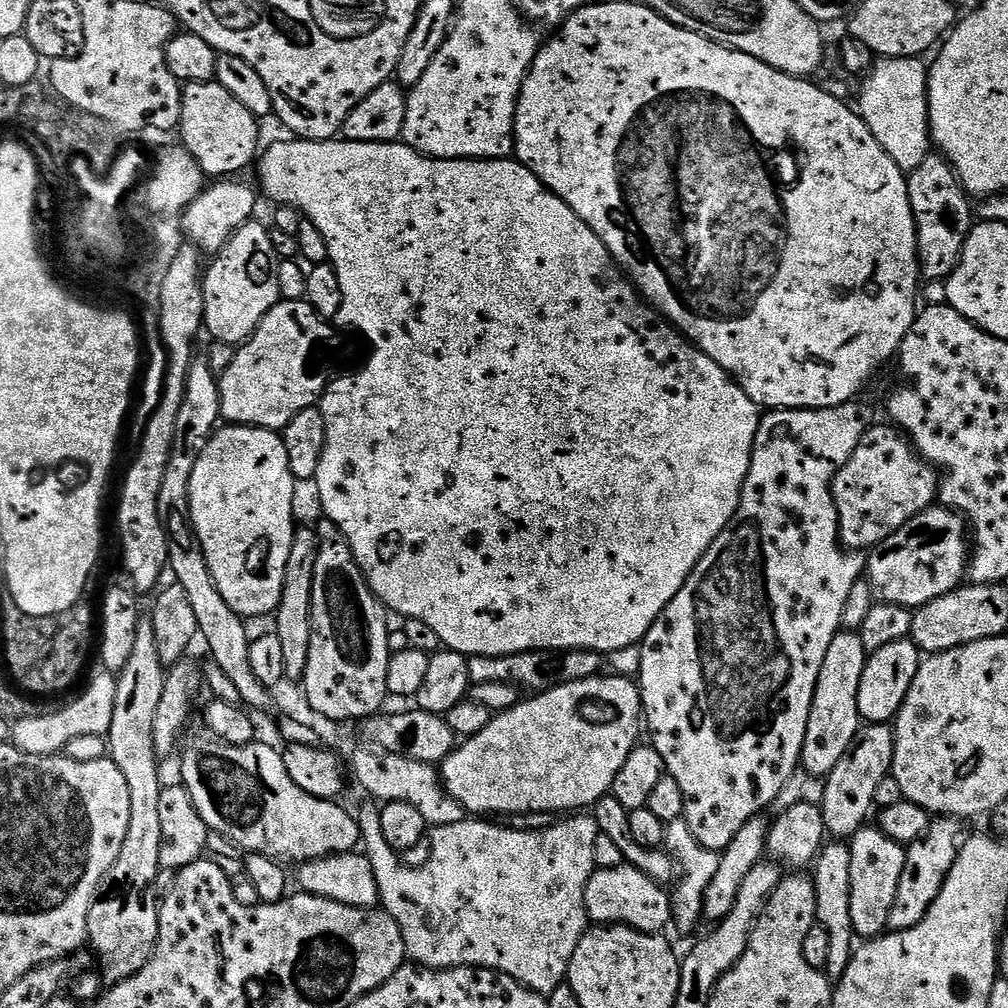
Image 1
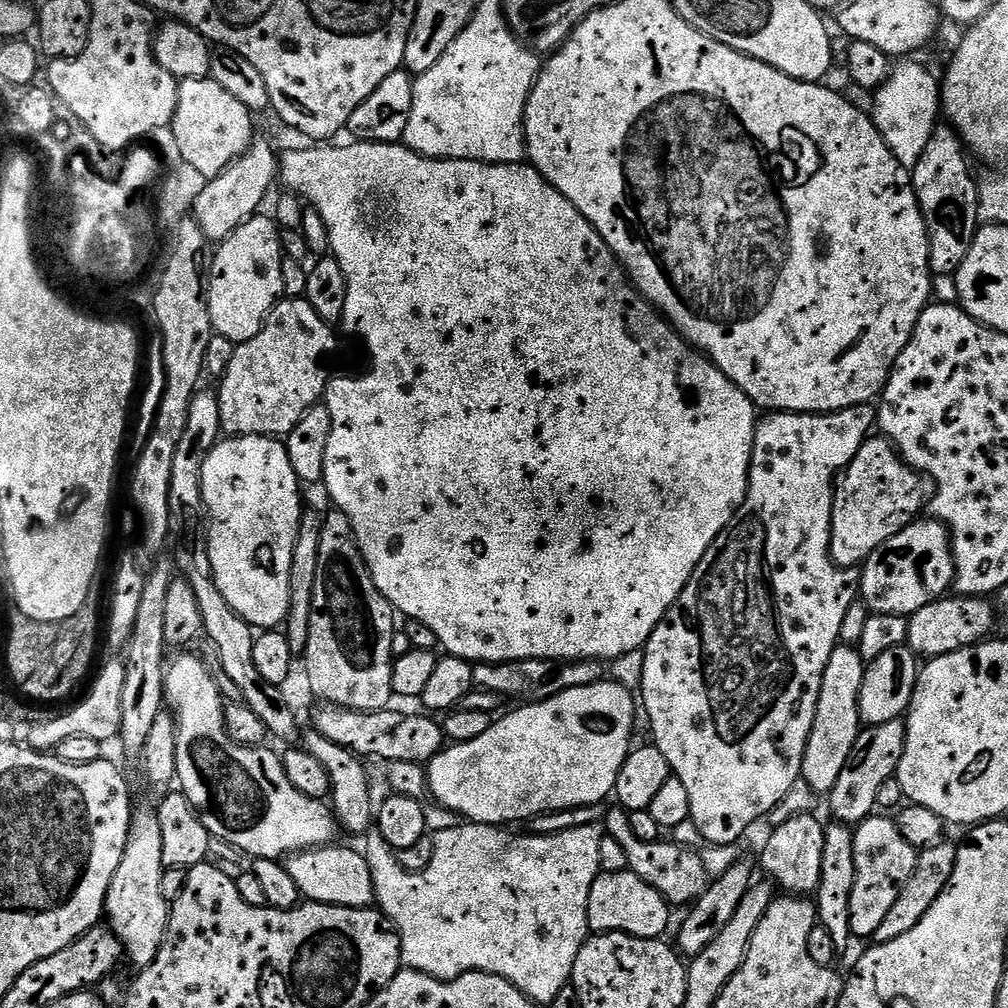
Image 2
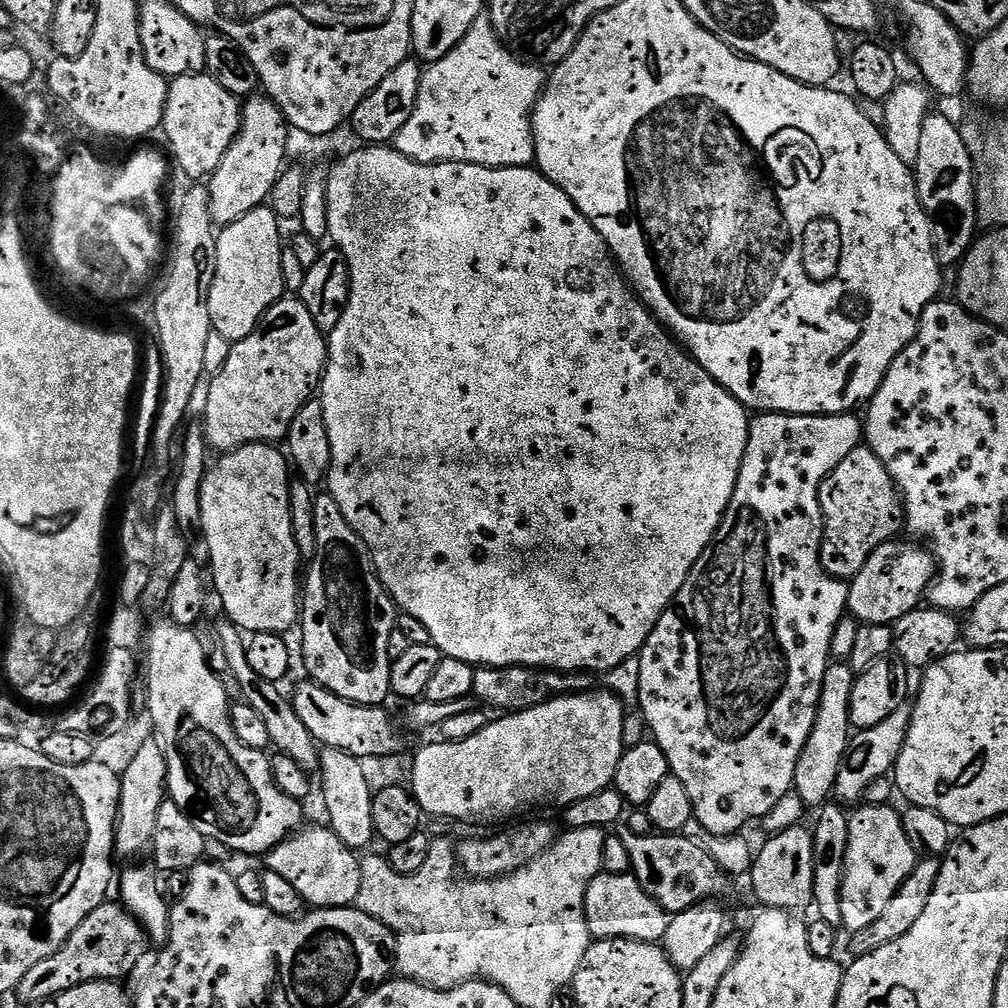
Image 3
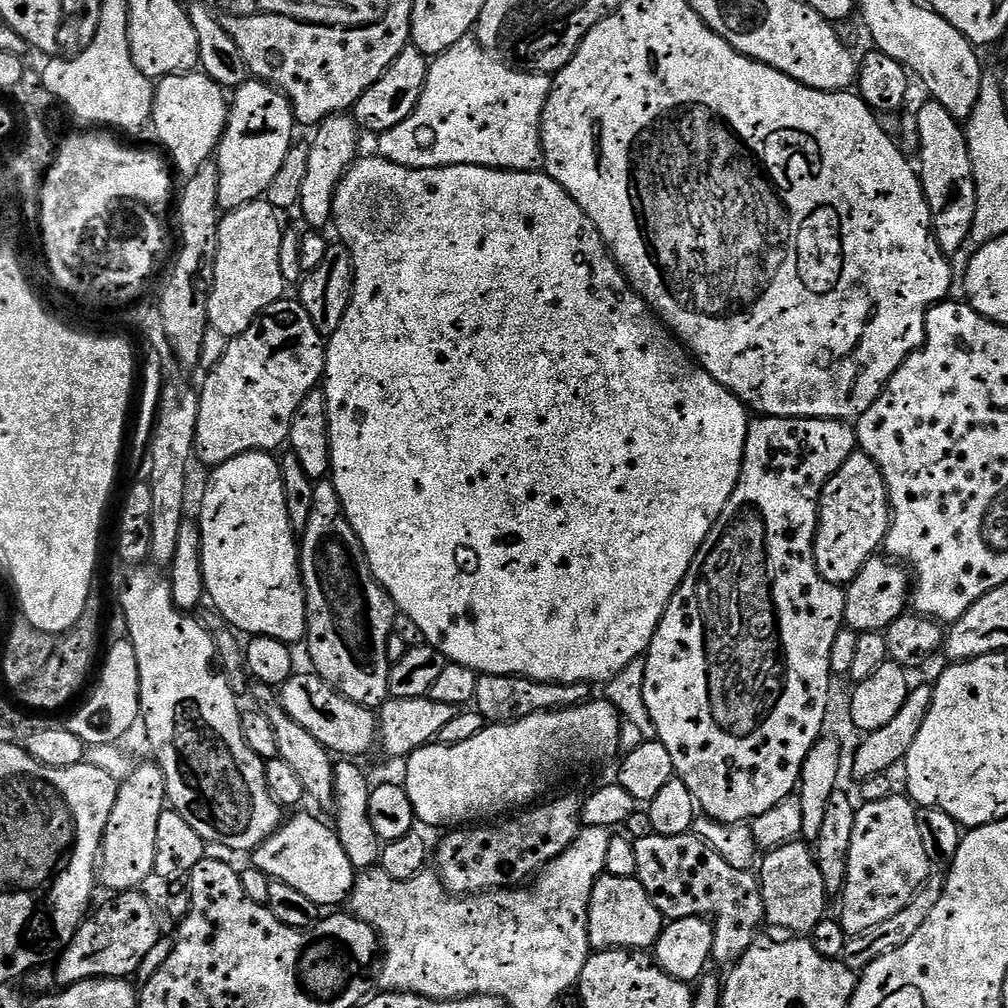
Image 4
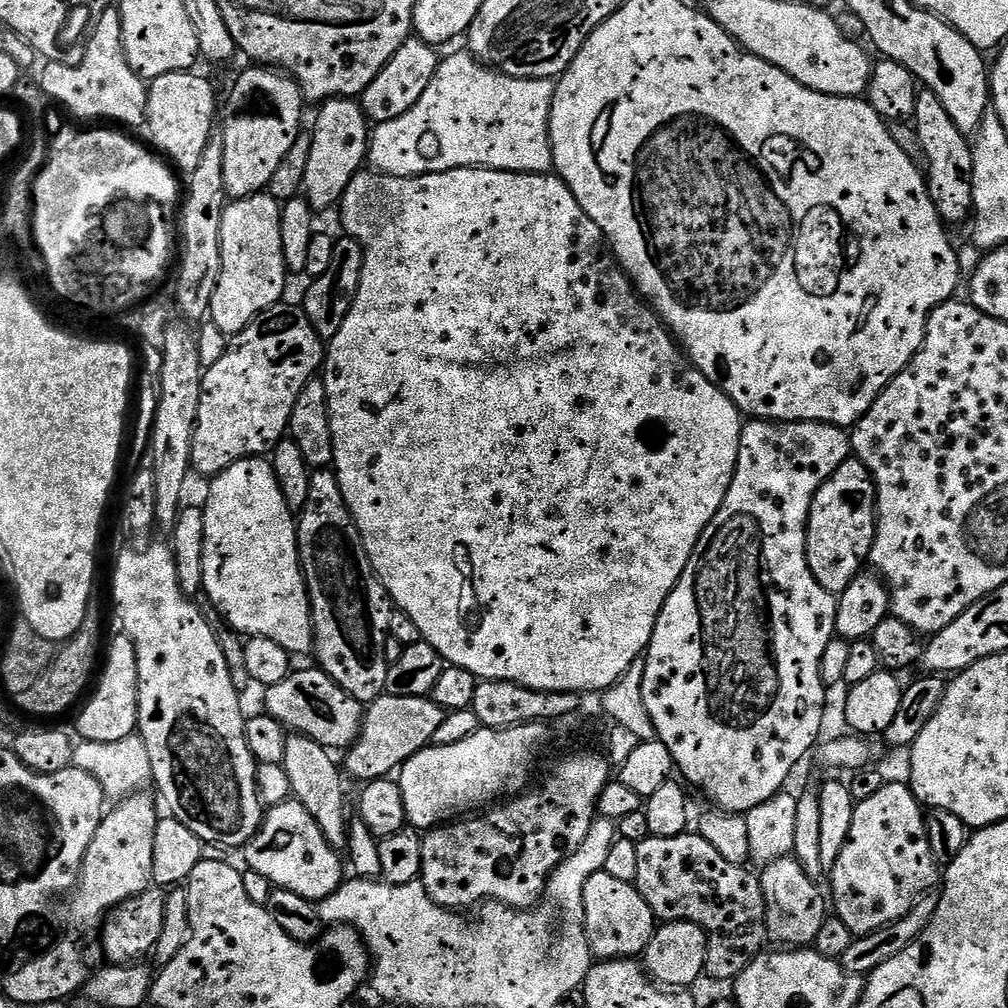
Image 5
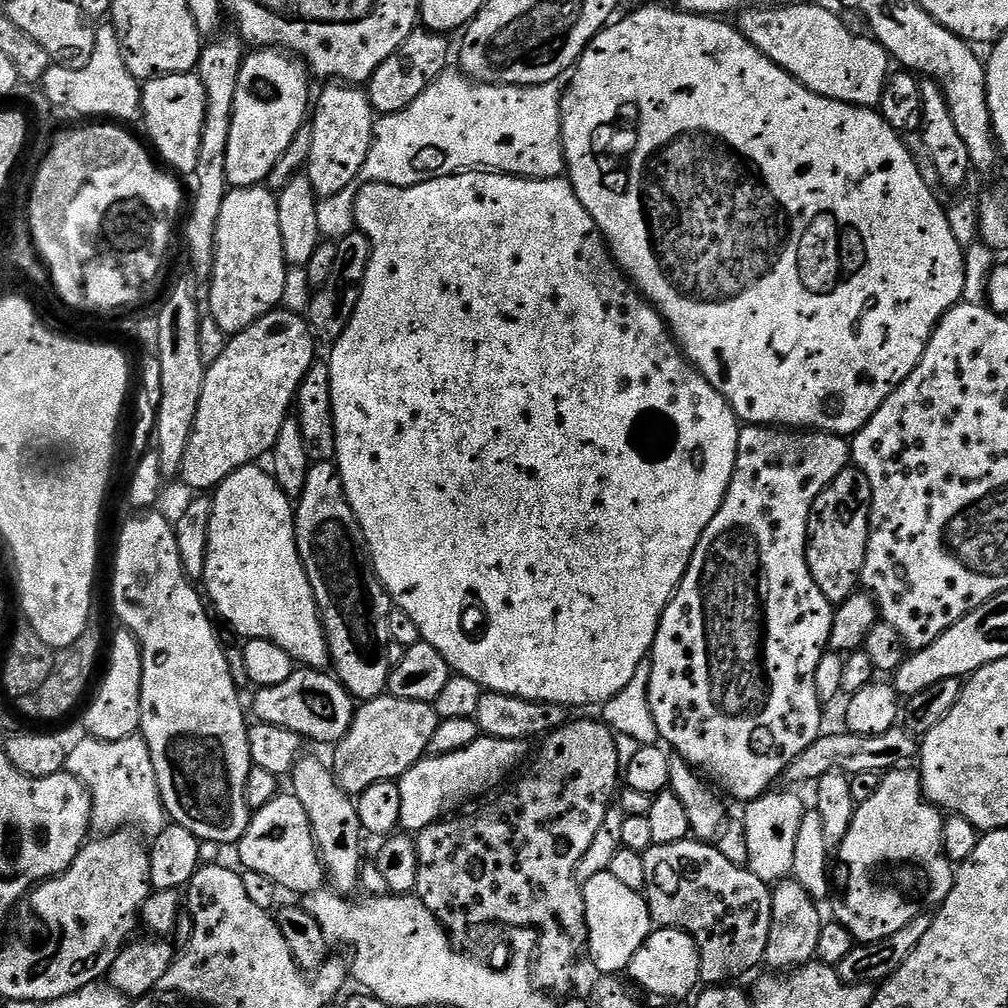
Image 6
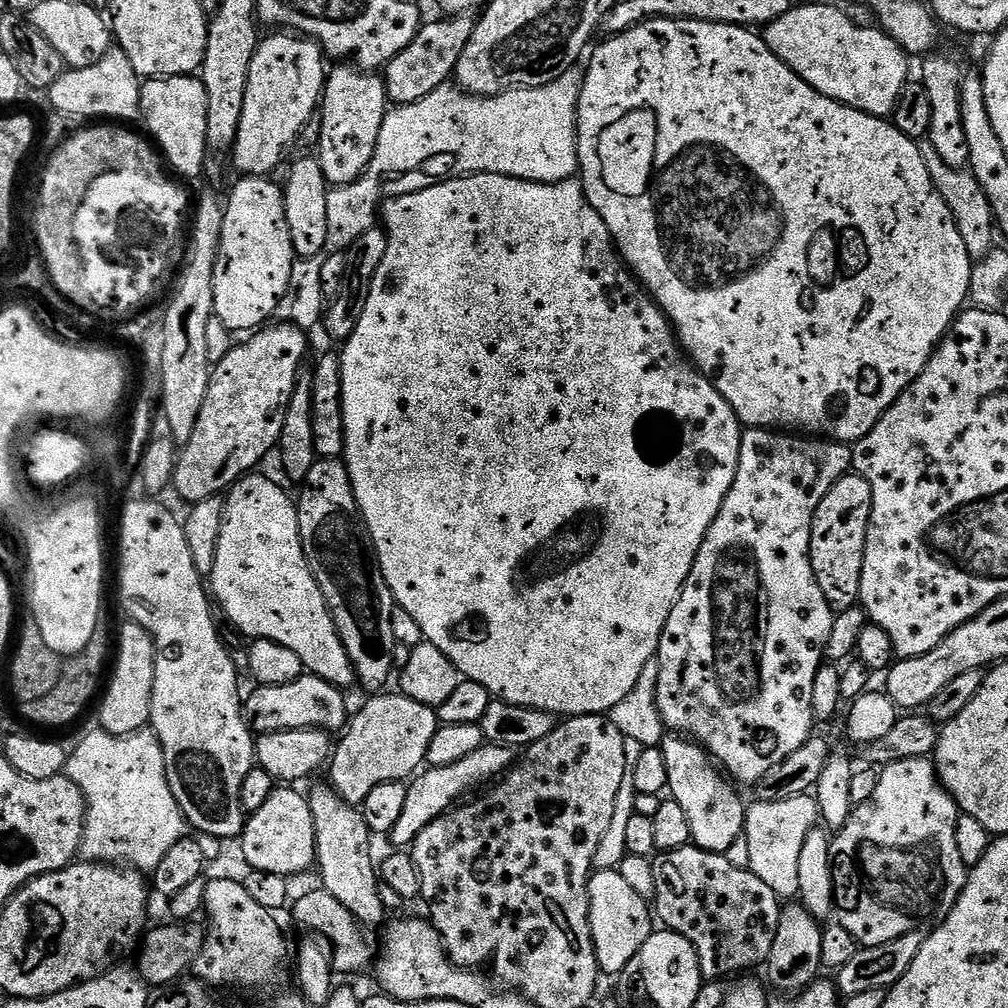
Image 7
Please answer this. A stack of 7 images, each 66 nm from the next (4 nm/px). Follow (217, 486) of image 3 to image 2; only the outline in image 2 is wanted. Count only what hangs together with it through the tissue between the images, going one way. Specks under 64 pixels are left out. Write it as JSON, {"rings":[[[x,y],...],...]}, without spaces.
{"rings":[[[228,436],[216,441],[216,445],[210,450],[206,462],[202,466],[202,502],[204,503],[203,515],[206,517],[206,539],[208,541],[208,553],[210,554],[210,566],[214,570],[214,582],[218,590],[222,590],[222,598],[230,602],[230,610],[243,618],[247,624],[256,630],[276,630],[288,619],[288,607],[290,606],[290,562],[294,558],[294,542],[298,538],[298,526],[302,509],[300,509],[300,491],[302,485],[300,479],[294,474],[294,466],[290,466],[290,454],[285,441],[271,436]]]}

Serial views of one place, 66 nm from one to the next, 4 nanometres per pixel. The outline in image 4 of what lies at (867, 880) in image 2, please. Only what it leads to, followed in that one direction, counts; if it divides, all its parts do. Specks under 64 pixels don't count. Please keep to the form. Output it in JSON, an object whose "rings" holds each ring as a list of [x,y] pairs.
{"rings":[[[893,794],[882,798],[882,802],[861,803],[856,810],[854,834],[850,838],[850,854],[846,862],[846,878],[840,904],[838,919],[849,937],[862,934],[862,930],[870,930],[870,926],[878,926],[886,922],[886,918],[894,918],[898,910],[902,910],[912,901],[914,894],[925,881],[930,878],[930,870],[934,865],[928,859],[922,846],[922,838],[918,835],[916,821],[917,805],[913,804],[904,794]]]}

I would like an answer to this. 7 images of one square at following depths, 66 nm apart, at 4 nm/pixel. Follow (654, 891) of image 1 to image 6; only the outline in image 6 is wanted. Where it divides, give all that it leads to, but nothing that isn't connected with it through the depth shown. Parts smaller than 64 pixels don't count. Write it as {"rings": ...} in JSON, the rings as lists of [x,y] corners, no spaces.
{"rings":[[[610,871],[599,872],[583,881],[584,917],[588,927],[587,959],[592,959],[600,974],[620,974],[638,954],[654,925],[648,901],[641,893],[630,890]]]}

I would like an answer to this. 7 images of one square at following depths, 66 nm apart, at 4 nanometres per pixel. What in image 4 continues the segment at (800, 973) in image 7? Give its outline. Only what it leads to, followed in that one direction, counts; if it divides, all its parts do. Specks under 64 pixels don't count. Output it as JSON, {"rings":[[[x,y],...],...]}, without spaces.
{"rings":[[[793,842],[771,849],[765,856],[768,857],[765,860],[763,857],[758,864],[758,869],[760,868],[758,879],[767,923],[769,925],[772,923],[774,927],[788,932],[784,934],[811,934],[814,926],[818,926],[818,922],[825,919],[827,912],[824,911],[827,910],[828,900],[830,900],[830,893],[826,890],[824,879],[816,865],[813,849],[807,843]]]}

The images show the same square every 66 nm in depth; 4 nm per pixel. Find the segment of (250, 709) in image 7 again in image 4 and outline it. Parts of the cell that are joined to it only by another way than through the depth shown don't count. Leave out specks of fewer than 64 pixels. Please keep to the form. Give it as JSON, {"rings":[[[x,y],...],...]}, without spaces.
{"rings":[[[293,674],[278,692],[282,706],[298,726],[310,730],[318,742],[340,758],[360,758],[378,744],[378,716],[371,708],[363,708],[331,688],[321,676]]]}

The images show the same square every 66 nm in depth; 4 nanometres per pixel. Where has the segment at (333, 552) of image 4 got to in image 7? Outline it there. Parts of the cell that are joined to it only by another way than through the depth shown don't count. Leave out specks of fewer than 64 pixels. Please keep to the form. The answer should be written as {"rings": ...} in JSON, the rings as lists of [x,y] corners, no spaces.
{"rings":[[[340,458],[317,459],[316,464],[310,466],[310,474],[306,474],[301,488],[304,489],[295,506],[306,562],[326,598],[326,606],[356,671],[359,687],[369,688],[372,694],[379,693],[383,689],[380,687],[394,676],[391,666],[394,641],[390,634],[390,610],[394,601],[376,562],[368,529],[360,518],[348,465]]]}

